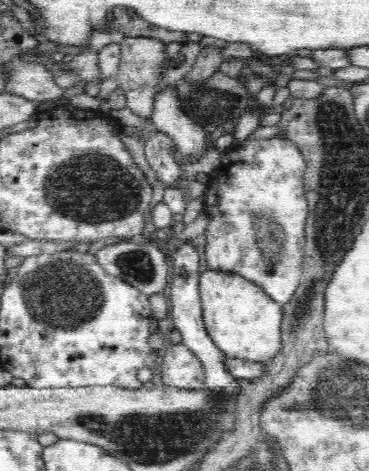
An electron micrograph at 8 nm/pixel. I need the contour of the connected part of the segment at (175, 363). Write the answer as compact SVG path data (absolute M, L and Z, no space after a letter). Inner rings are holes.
M182 343L166 344L158 361L158 368L166 386L179 389L201 389L204 387L203 364Z

